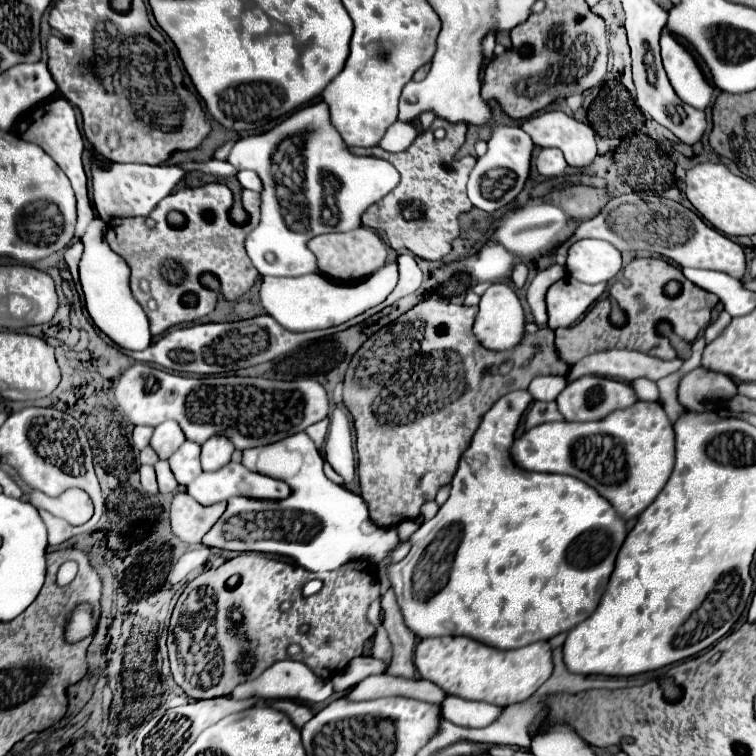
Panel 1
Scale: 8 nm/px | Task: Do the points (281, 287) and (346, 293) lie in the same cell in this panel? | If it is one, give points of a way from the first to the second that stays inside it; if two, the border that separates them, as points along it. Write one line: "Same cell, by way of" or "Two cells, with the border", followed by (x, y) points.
Same cell, by way of (313, 296)

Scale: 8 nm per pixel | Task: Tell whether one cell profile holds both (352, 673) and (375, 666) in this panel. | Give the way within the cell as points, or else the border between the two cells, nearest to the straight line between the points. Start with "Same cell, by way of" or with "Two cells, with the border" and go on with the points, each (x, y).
Same cell, by way of (363, 668)

